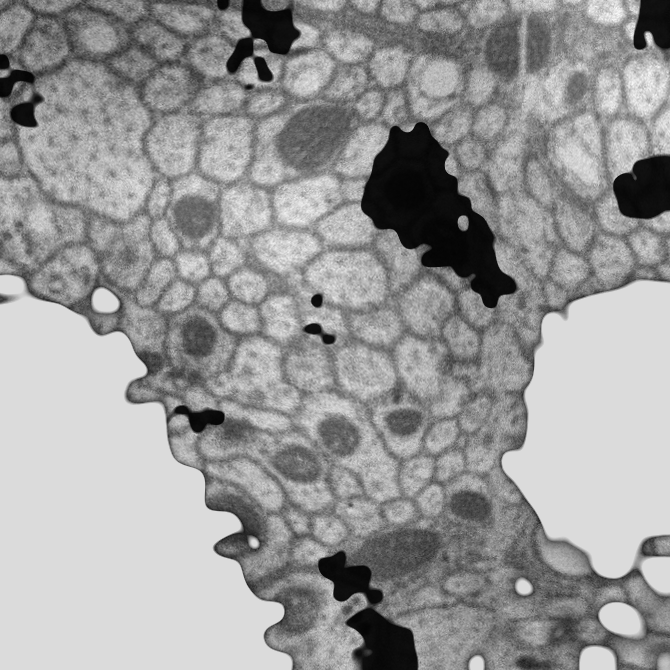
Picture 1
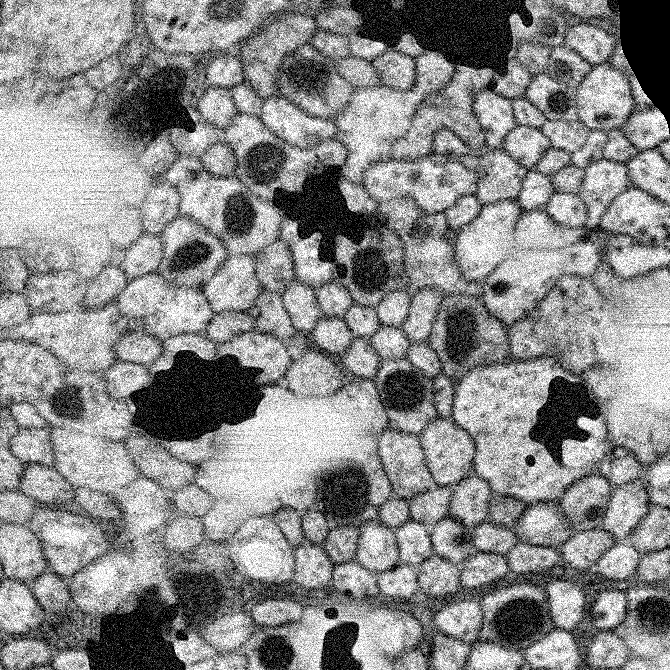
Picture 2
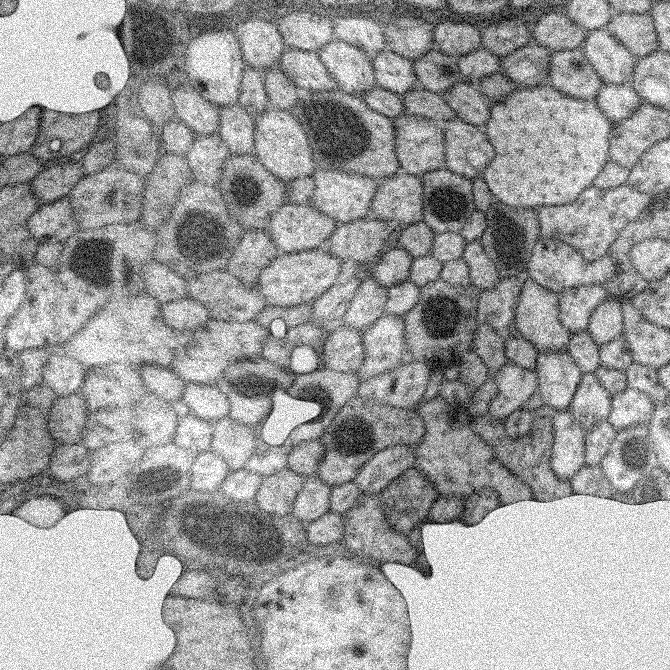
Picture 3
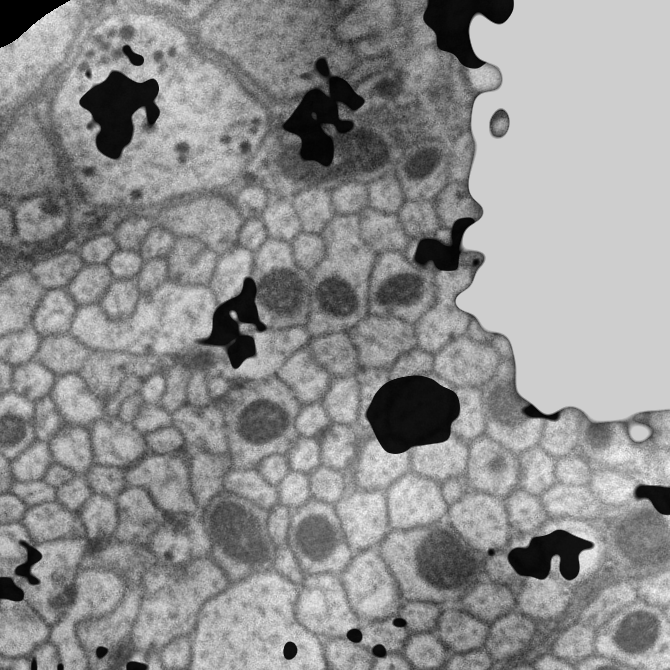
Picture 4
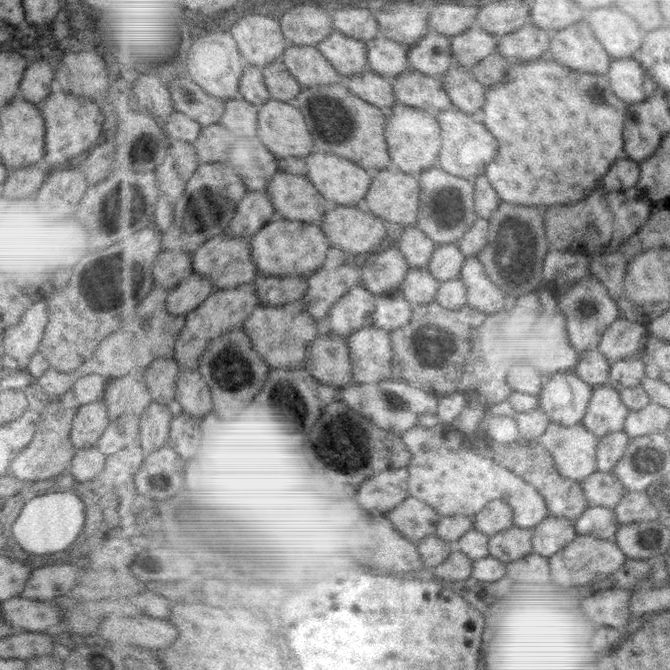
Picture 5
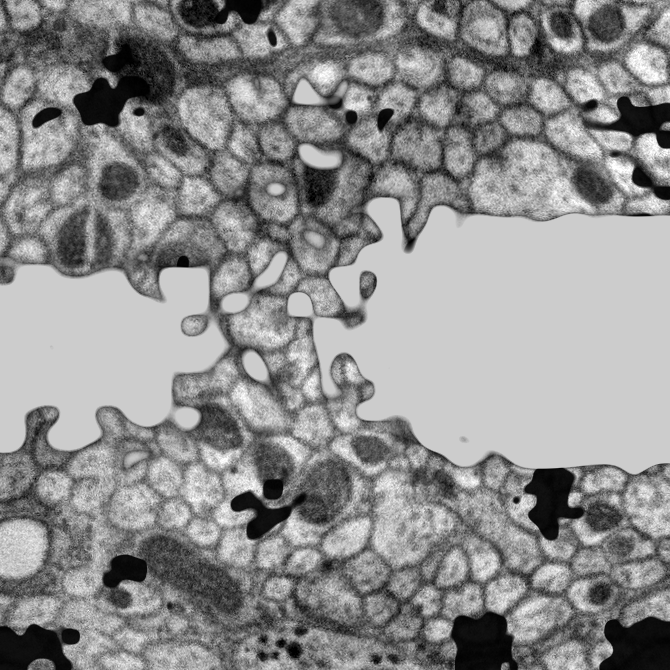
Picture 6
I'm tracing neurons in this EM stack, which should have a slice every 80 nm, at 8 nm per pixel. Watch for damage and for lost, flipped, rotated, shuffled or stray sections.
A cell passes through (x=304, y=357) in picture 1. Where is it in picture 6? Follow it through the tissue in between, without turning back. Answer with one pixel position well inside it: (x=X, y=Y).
(x=314, y=423)

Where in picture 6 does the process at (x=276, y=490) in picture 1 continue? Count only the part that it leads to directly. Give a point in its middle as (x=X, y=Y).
(x=349, y=538)

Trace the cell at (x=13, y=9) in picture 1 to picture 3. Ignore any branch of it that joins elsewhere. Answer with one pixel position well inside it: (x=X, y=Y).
(x=615, y=64)

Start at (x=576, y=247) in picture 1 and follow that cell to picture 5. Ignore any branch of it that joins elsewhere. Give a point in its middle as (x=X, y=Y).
(x=58, y=199)

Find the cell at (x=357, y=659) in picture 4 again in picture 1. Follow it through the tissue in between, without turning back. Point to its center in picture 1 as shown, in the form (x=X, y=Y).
(x=170, y=85)

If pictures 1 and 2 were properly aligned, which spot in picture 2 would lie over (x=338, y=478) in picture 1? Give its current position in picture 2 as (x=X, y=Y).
(x=225, y=164)

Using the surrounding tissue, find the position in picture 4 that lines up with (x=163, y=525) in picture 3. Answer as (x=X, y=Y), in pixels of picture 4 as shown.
(x=390, y=128)

